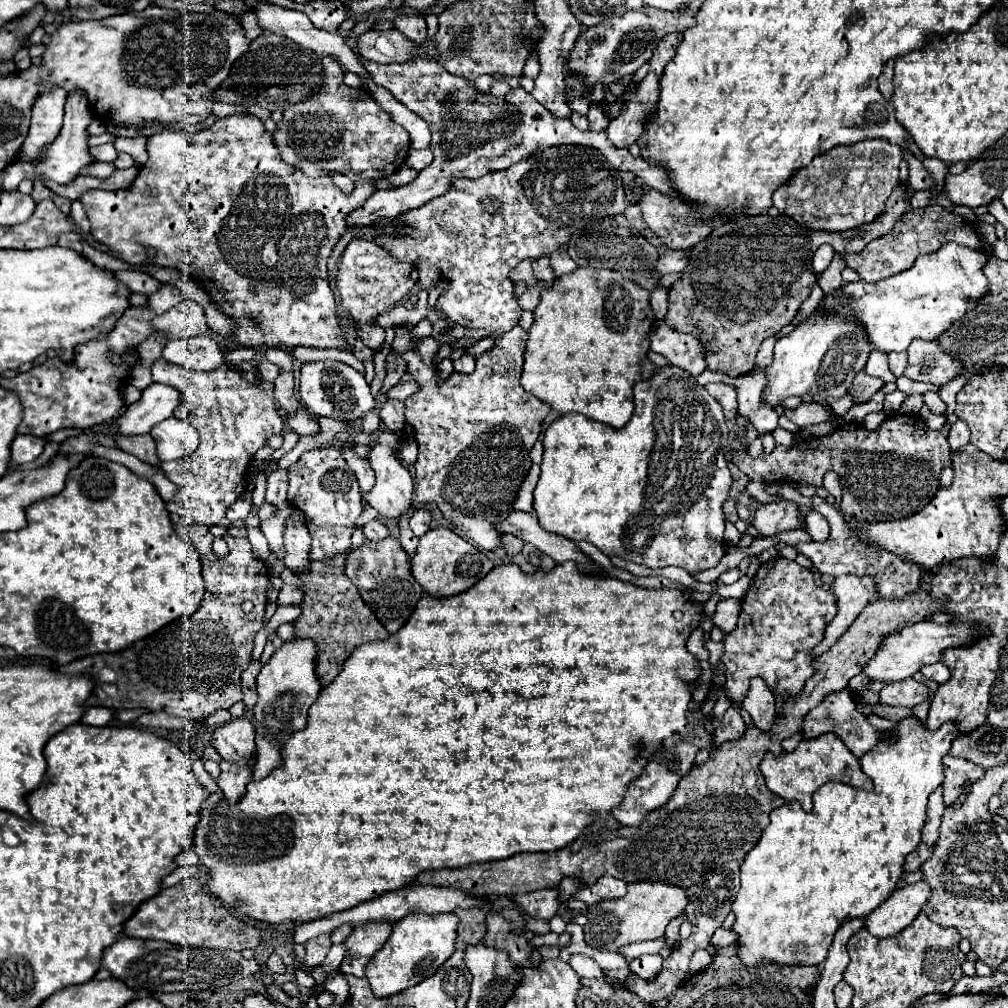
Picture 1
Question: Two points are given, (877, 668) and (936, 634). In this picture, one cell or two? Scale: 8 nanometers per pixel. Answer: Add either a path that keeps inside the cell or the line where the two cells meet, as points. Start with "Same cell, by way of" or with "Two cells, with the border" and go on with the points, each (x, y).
Same cell, by way of (894, 658), (924, 636)

